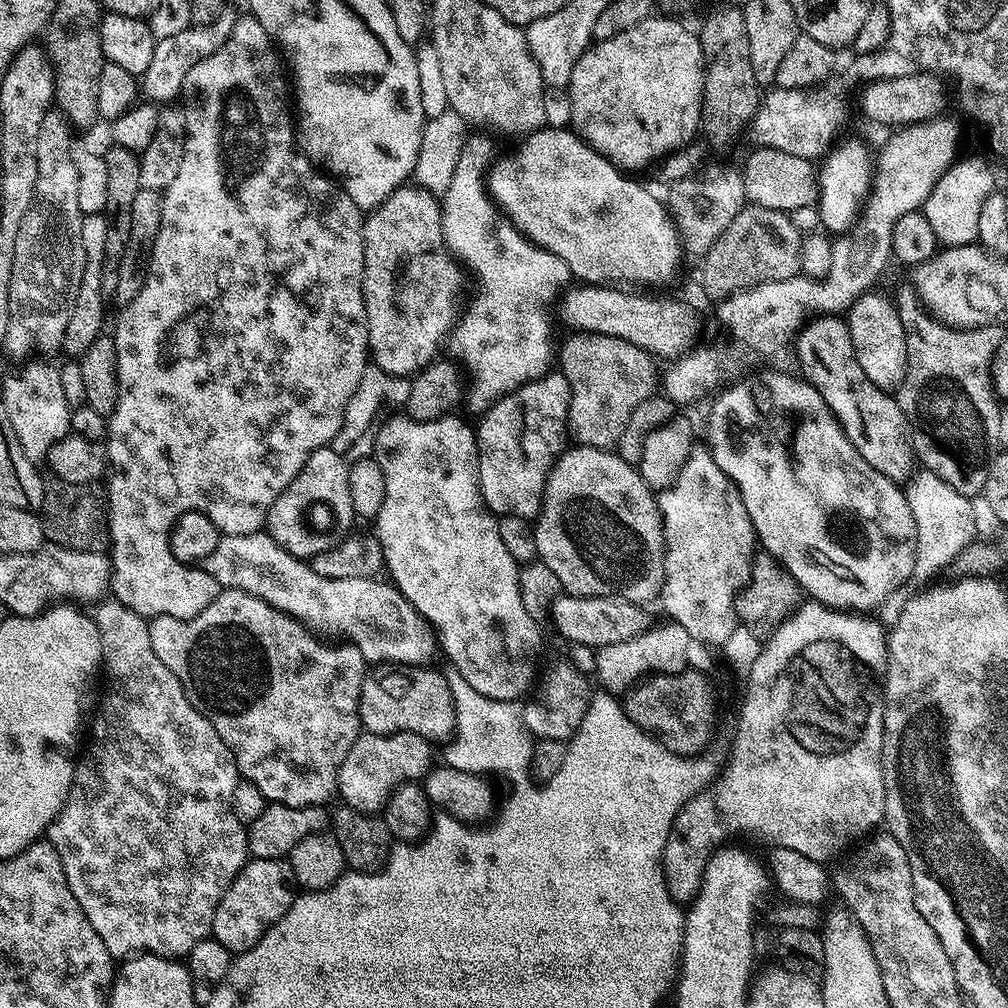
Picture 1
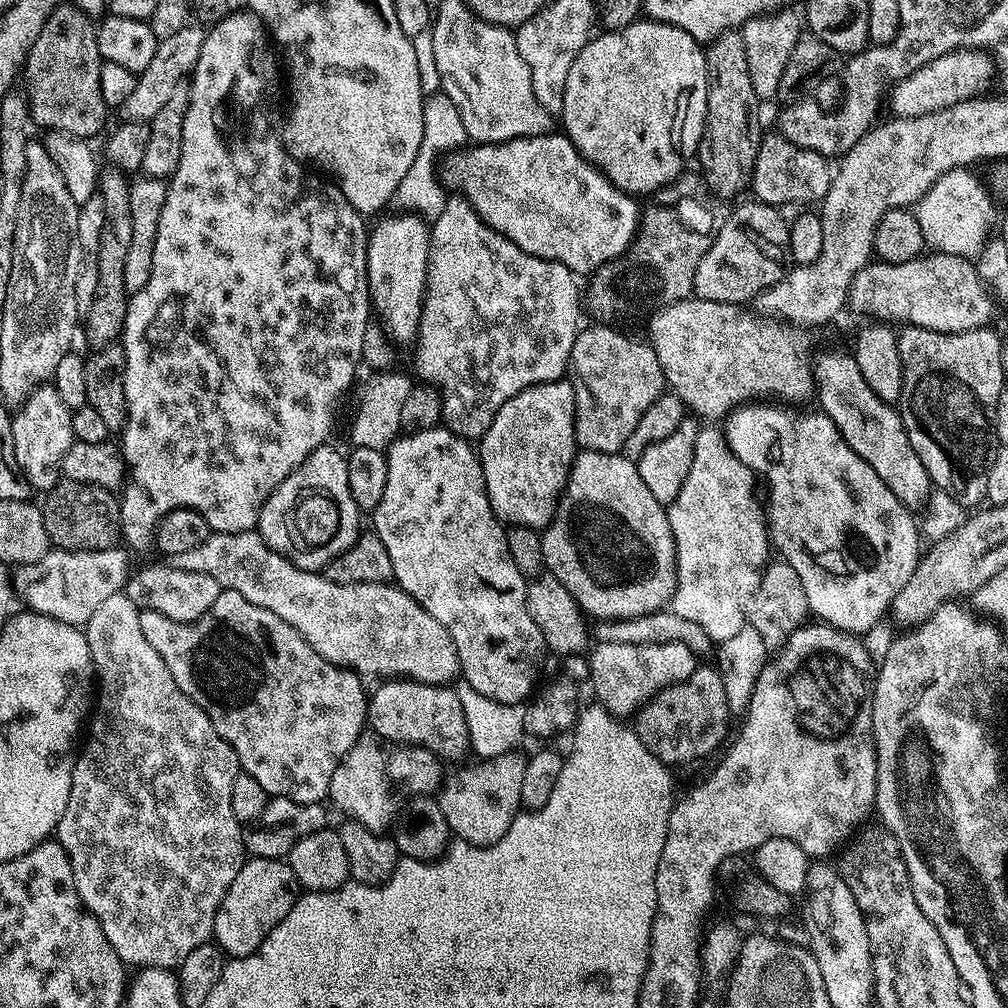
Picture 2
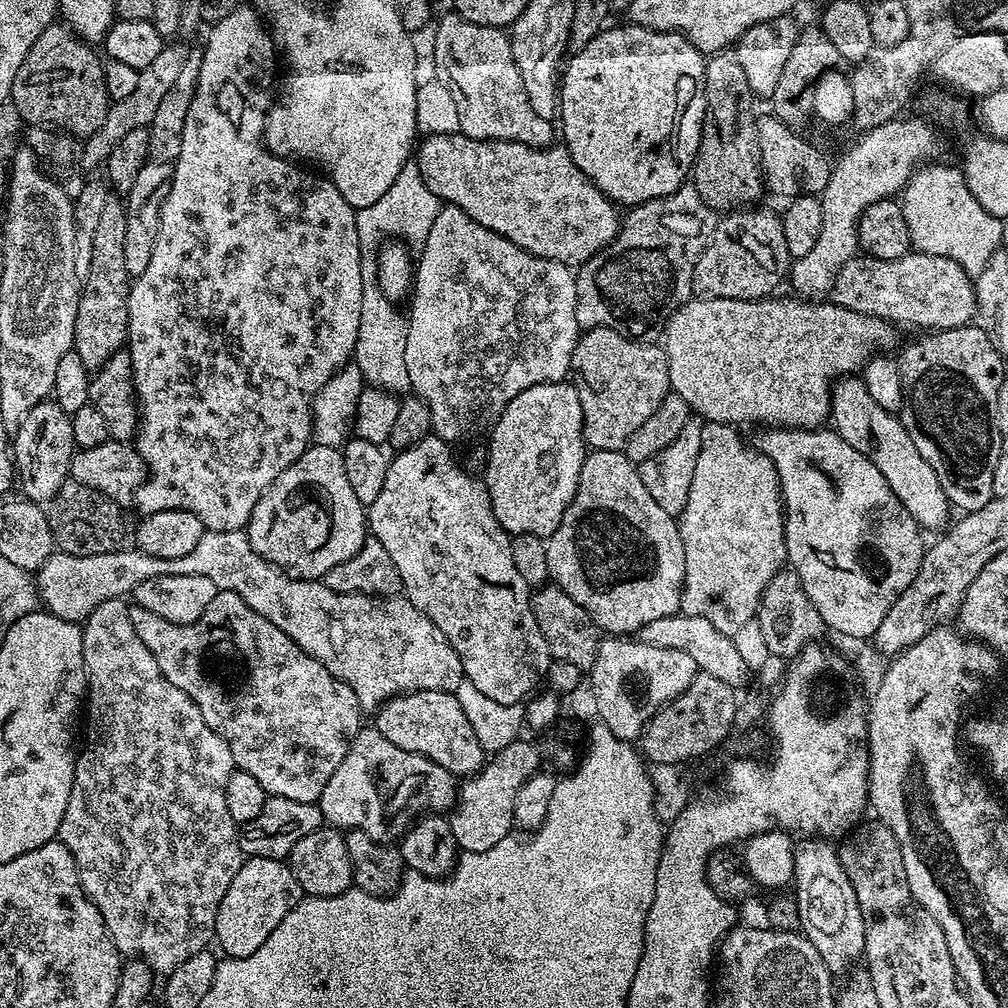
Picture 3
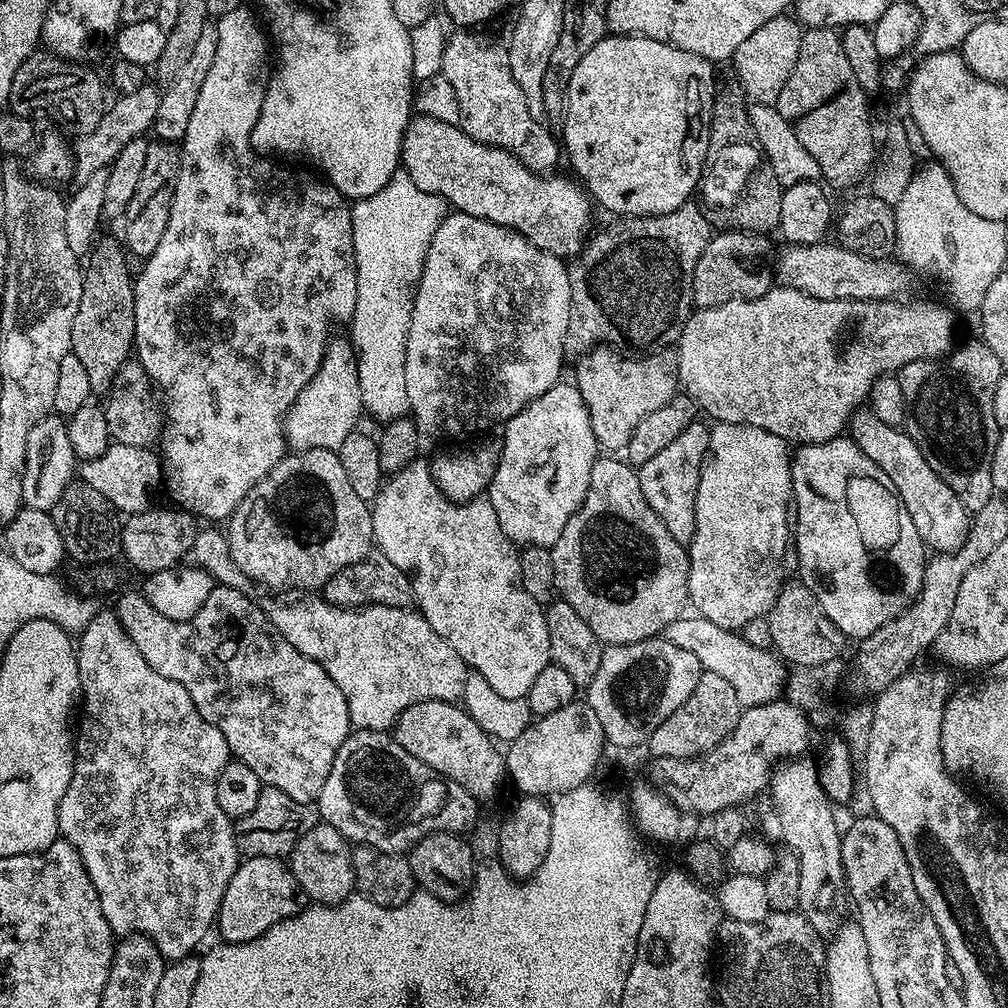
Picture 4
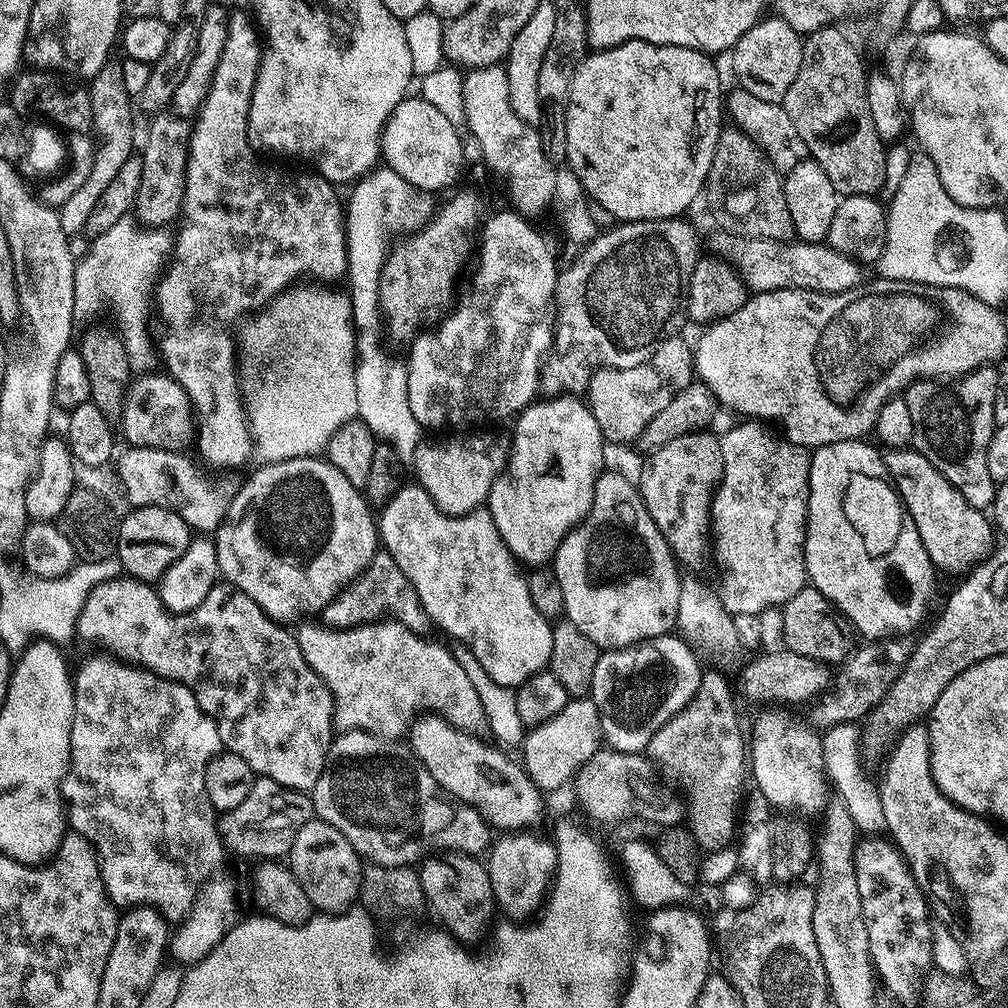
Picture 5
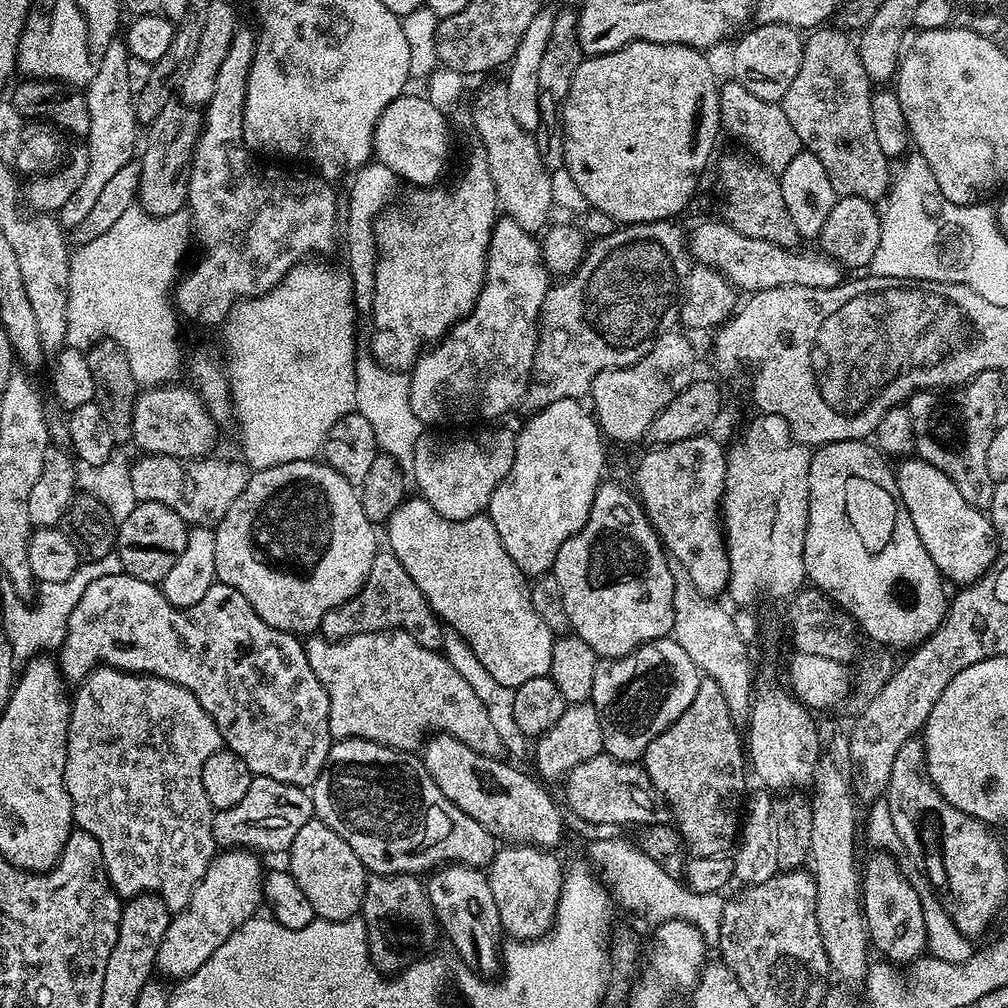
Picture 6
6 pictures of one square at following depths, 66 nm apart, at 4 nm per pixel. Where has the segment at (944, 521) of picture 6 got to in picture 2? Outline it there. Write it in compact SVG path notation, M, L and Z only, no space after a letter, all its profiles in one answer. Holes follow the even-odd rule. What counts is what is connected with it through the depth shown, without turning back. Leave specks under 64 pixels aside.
M828 348L817 356L815 353L812 360L812 379L815 399L820 399L819 407L832 419L834 426L838 426L842 438L852 447L854 454L858 454L872 467L874 474L878 474L878 478L886 482L890 491L909 510L916 510L916 507L919 509L933 491L932 479L926 474L926 466L922 466L918 454L914 454L914 446L910 446L910 438L906 434L906 426L902 422L899 411L882 398L878 398L874 390L870 390L866 378L862 378L862 370L858 366L855 355L851 351L839 352L836 348Z

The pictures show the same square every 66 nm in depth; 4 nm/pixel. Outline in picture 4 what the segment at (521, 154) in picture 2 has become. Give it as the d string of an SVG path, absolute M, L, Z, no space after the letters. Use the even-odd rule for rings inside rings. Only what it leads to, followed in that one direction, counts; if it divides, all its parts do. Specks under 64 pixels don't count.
M423 114L413 115L404 131L400 163L418 190L442 197L455 211L465 212L467 216L489 220L503 228L512 228L538 246L538 250L548 252L551 256L575 258L589 239L588 219L592 216L593 205L587 191L575 179L531 172L517 156L470 138L459 124L442 122Z

